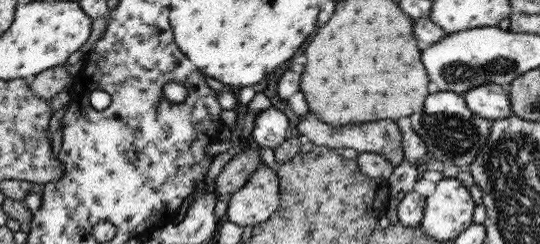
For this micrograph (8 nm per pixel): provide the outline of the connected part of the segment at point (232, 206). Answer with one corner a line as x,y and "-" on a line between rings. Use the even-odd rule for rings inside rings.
263,162
247,179
247,184
227,198
227,220
243,228
264,223
281,204
280,192
277,172

